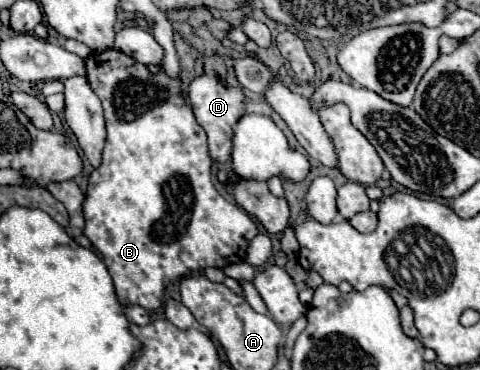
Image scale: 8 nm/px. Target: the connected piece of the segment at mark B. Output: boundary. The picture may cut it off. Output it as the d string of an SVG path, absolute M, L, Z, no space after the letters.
M115 48L103 50L103 52L93 52L89 58L85 58L85 70L87 70L87 82L89 82L91 90L95 90L95 94L99 96L99 100L103 104L107 138L105 138L105 148L103 148L103 164L101 164L101 168L95 168L91 178L89 178L89 188L87 188L87 196L85 196L85 204L83 204L83 212L85 212L85 232L83 234L91 240L93 248L99 250L101 260L105 262L105 266L113 278L119 302L123 306L139 304L147 310L157 310L163 306L163 290L173 278L179 280L185 274L199 272L199 270L209 268L209 266L225 268L229 264L241 262L241 256L239 256L241 246L239 244L249 244L253 240L253 236L259 234L259 230L257 230L257 224L251 220L251 216L243 208L239 208L233 202L227 202L215 190L215 186L211 182L213 162L209 158L207 136L205 136L205 130L197 124L193 110L189 108L189 104L185 102L185 98L181 94L181 78L167 76L163 68L159 68L159 72L153 74L153 72L149 72L149 68L145 64L137 64L137 60L133 60L131 56L125 56L125 52L117 52Z

